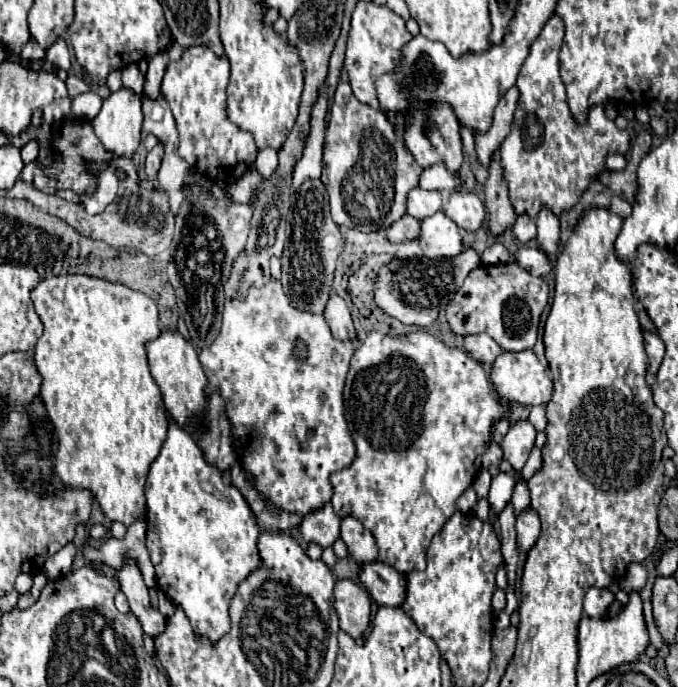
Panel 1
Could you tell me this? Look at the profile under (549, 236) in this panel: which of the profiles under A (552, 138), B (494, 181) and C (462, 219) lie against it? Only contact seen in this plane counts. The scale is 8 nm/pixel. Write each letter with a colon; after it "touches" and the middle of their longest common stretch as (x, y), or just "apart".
A: touches (547, 208)
B: apart
C: apart

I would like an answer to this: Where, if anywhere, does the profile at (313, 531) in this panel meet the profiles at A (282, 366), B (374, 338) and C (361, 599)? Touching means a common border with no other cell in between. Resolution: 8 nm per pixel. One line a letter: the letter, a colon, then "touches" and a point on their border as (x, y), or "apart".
A: touches (316, 509)
B: touches (334, 511)
C: apart

